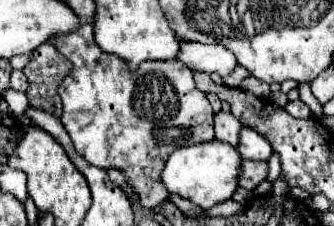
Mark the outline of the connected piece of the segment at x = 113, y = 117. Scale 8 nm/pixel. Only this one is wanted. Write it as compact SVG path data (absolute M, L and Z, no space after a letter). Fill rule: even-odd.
M81 24L79 30L67 36L55 38L55 48L73 62L73 72L59 86L63 100L61 122L69 132L77 152L99 168L117 168L125 172L129 184L137 190L143 208L155 208L169 198L165 184L161 182L161 170L175 148L185 148L199 142L209 142L213 134L213 110L207 96L195 88L193 72L179 60L169 62L143 62L135 72L129 72L121 58L101 52L93 40L93 26Z

